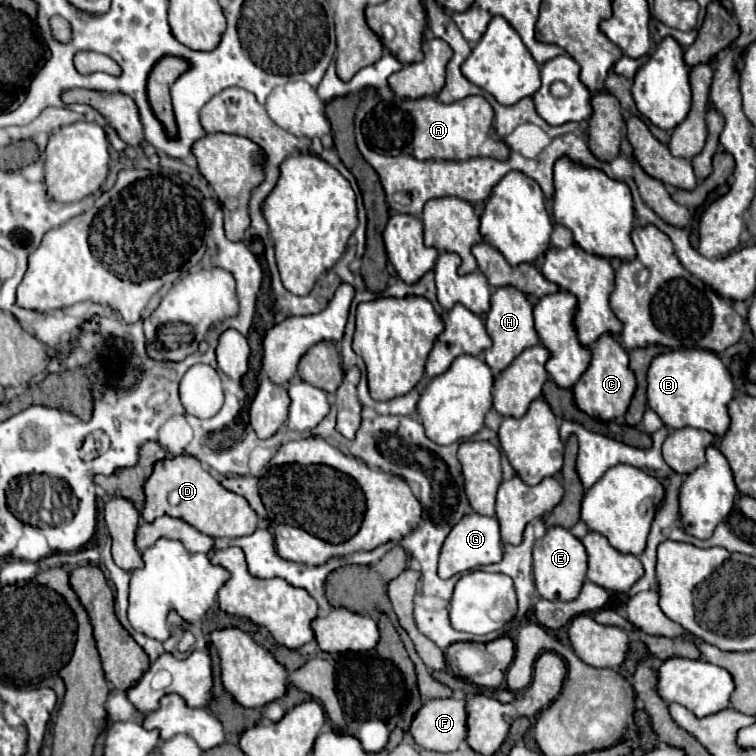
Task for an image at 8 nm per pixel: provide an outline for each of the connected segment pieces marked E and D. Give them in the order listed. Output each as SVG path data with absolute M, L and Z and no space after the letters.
M552 526L542 538L536 540L534 582L542 598L562 600L562 602L574 600L582 590L582 584L586 580L586 570L588 570L588 554L584 550L584 544L570 530L564 530L562 526Z
M182 454L172 460L158 462L152 476L144 484L144 492L146 504L140 512L146 522L154 522L158 516L168 514L172 518L188 522L190 526L212 538L240 538L256 530L258 516L250 508L248 500L226 490L194 456Z

